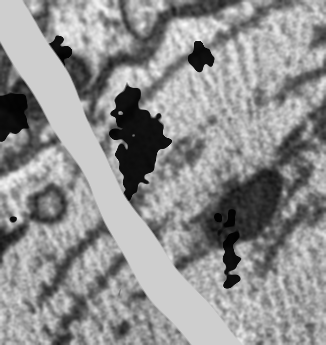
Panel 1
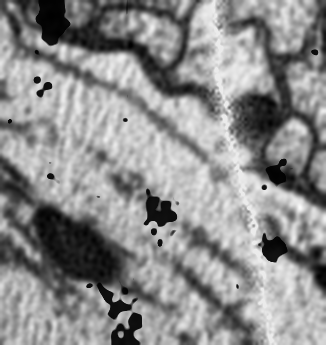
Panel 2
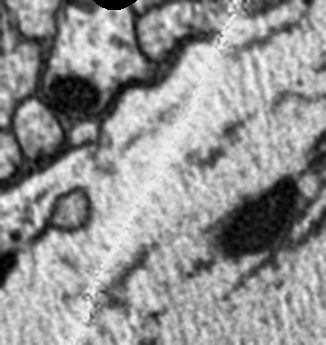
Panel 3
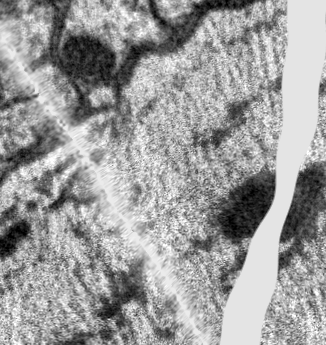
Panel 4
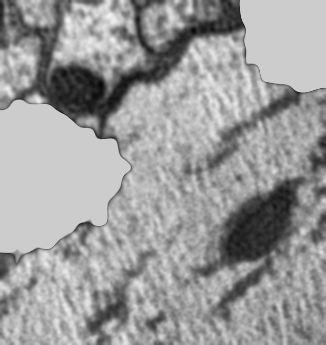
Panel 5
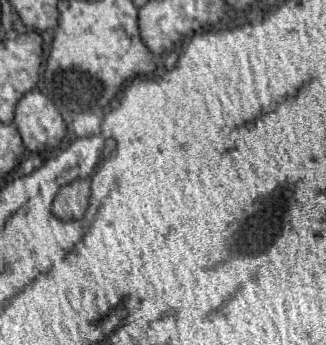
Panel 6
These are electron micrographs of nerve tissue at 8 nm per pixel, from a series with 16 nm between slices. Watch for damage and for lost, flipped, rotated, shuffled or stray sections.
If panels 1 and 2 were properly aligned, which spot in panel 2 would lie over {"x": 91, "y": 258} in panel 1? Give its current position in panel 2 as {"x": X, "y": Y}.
{"x": 215, "y": 269}

